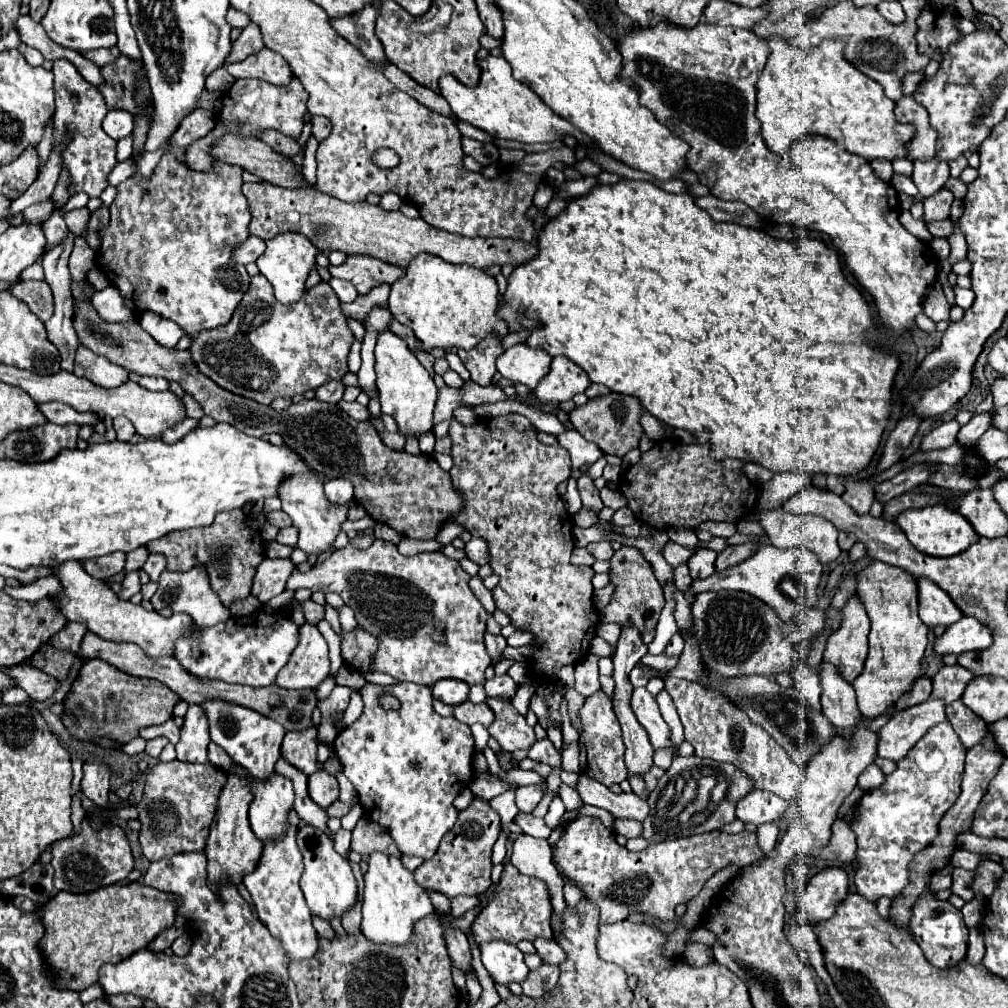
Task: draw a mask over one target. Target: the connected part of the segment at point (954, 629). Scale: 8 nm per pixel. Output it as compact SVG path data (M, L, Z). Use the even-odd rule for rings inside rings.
M962 617L958 623L950 625L946 633L936 639L936 655L946 653L964 653L964 651L982 651L992 645L992 631L988 625L976 617Z

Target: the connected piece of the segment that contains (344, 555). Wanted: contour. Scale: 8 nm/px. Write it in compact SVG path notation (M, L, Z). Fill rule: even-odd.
M376 539L368 549L346 545L344 549L334 551L320 565L314 565L308 573L294 571L286 583L286 589L296 591L300 587L306 587L310 591L338 593L344 603L354 609L358 625L378 639L378 649L370 659L370 671L386 673L392 675L396 681L412 681L426 687L432 687L440 679L460 679L468 685L484 685L484 671L486 667L490 667L490 659L486 657L482 643L488 611L484 611L482 603L474 597L468 581L470 575L460 567L460 563L446 557L442 551L406 557L398 553L398 547L394 543ZM436 623L442 623L444 627L442 641L432 639Z

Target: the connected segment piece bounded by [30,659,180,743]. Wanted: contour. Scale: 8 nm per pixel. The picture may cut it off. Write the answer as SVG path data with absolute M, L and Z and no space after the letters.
M90 659L82 664L82 661L78 660L72 665L68 679L60 681L60 687L48 701L30 703L30 707L39 711L49 709L53 703L62 703L76 678L62 715L66 729L76 739L90 741L92 737L110 737L120 743L128 743L136 737L140 727L166 723L172 717L174 705L180 701L180 695L170 691L164 683L158 683L148 677L134 677L106 663L104 659Z

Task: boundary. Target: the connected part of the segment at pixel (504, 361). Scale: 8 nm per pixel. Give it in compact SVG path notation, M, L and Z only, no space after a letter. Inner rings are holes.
M514 345L506 349L498 361L496 367L502 373L504 379L522 383L528 389L536 389L536 385L548 375L552 357L540 349L530 349L526 345Z

